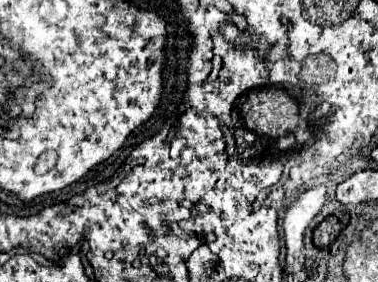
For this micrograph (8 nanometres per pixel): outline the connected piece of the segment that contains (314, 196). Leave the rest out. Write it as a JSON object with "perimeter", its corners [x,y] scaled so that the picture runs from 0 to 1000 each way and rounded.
{"perimeter":[[[831,660],[820,674],[804,674],[788,688],[788,702],[757,738],[751,752],[751,851],[757,851],[757,894],[767,915],[794,915],[804,894],[804,816],[820,794],[820,780],[847,752],[862,667]]]}

